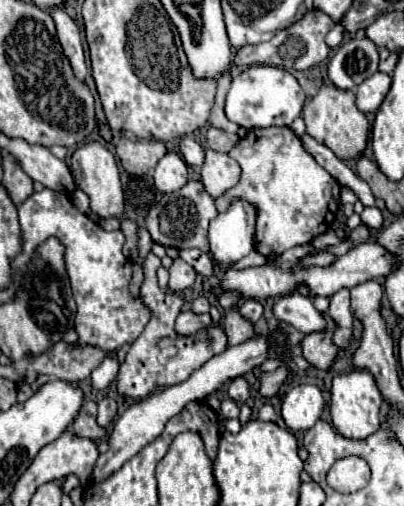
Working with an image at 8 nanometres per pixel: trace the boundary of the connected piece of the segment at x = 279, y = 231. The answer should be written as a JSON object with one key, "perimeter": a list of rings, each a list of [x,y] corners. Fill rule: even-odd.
{"perimeter":[[[259,128],[249,130],[245,138],[229,152],[241,164],[237,186],[215,198],[219,212],[229,208],[233,198],[245,198],[257,208],[255,248],[263,256],[279,256],[289,248],[307,244],[327,232],[339,210],[339,182],[321,168],[303,148],[291,128]]]}

